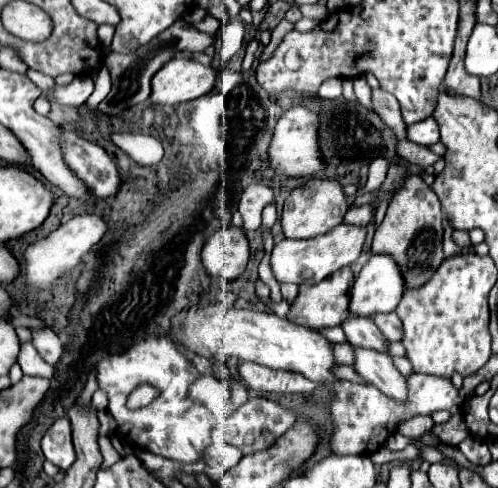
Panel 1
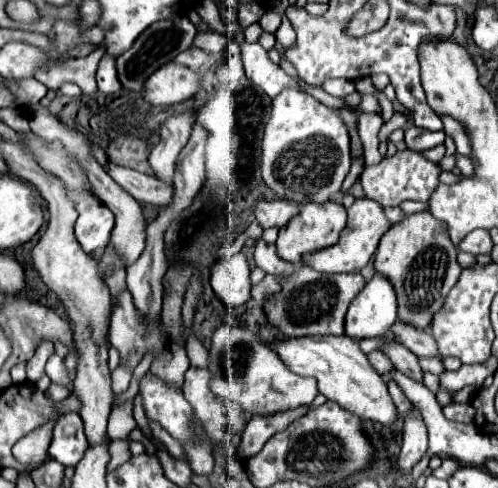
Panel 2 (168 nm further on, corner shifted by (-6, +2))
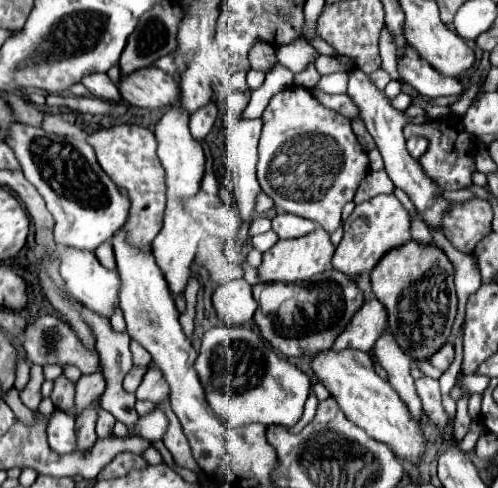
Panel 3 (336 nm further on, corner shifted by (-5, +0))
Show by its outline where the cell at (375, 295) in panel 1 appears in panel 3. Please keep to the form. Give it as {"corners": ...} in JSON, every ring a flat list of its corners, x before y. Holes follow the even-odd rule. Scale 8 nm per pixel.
{"corners":[[372,296,364,306,352,316,350,324,344,328,344,332,334,342,332,350,344,350,354,348,368,352,374,342,382,336,382,332,388,330,388,316,386,308]]}

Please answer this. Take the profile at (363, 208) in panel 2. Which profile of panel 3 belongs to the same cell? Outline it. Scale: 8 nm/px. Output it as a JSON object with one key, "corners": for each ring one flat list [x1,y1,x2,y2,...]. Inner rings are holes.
{"corners":[[394,194,374,196,354,208,354,212,344,220,344,236,336,246,332,258,332,268,348,276,370,272,378,260,392,248,398,248,410,240,410,216]]}

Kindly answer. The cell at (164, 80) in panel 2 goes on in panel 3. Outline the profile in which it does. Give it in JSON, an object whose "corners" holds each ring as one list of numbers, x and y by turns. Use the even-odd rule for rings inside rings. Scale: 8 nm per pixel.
{"corners":[[156,66,126,76,126,80,120,80,118,88,122,98,138,108,168,108,180,98,180,86,174,76]]}

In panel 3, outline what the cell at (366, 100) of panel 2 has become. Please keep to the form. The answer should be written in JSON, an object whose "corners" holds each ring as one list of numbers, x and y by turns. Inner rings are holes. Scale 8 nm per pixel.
{"corners":[[448,116,448,118,434,120,428,126,408,123,403,128,403,135,406,139,412,136,426,136,430,140,428,152,418,162,424,168,424,174,430,180,434,180,442,190,458,190,458,188,466,188,468,184,472,184,476,140,474,140,474,136,470,132,464,130,464,124,462,124,460,118]]}

